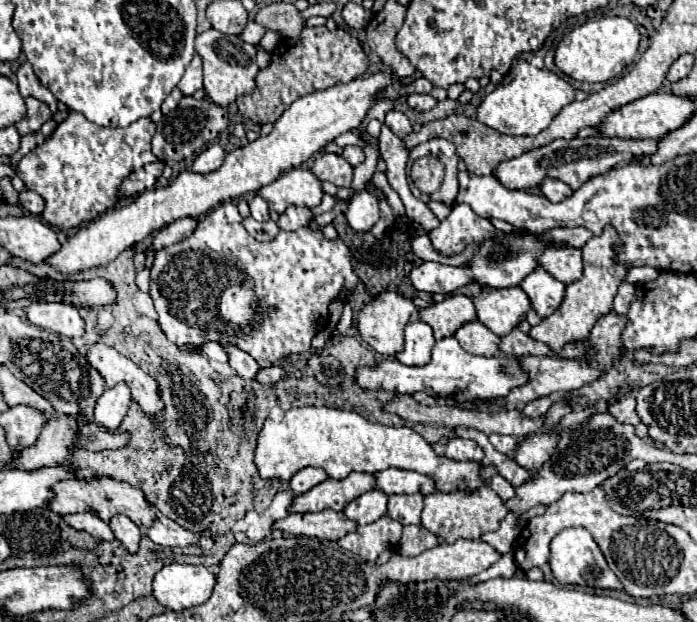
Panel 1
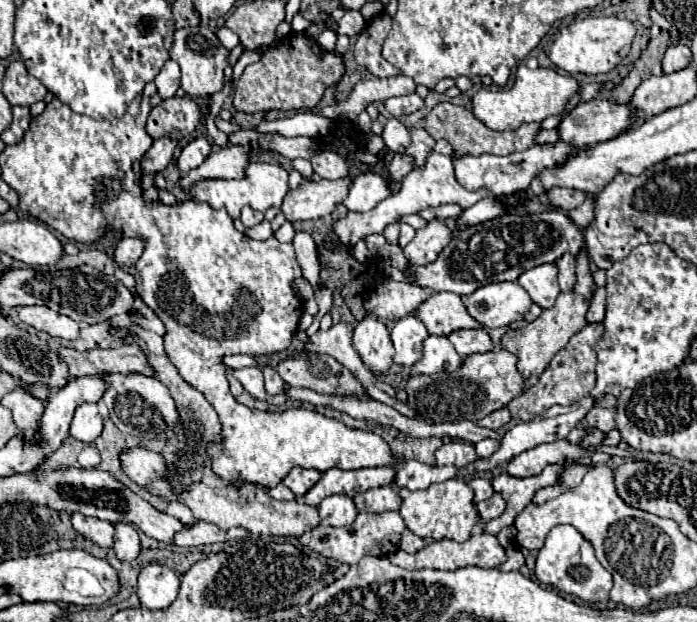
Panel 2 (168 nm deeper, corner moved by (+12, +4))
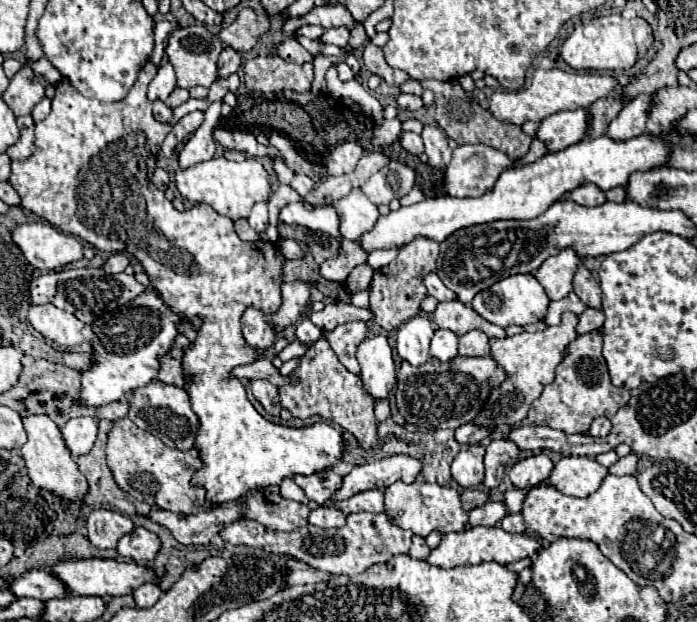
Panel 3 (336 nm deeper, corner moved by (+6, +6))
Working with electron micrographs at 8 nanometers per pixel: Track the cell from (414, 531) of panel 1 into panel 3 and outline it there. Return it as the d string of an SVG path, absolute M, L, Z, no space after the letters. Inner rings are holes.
M412 537L412 547L410 547L410 557L414 559L426 559L430 555L430 547L422 537Z

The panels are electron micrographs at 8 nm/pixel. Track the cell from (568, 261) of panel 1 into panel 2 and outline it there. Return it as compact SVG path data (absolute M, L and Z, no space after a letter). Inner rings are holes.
M564 253L554 265L558 267L560 289L562 291L570 291L574 287L574 283L576 283L576 261L574 261L574 255Z

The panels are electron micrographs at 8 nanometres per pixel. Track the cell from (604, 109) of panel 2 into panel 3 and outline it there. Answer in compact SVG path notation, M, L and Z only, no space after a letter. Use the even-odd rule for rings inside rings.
M586 109L554 113L554 117L546 117L540 123L534 137L540 139L550 153L556 153L586 137L586 121L588 121Z

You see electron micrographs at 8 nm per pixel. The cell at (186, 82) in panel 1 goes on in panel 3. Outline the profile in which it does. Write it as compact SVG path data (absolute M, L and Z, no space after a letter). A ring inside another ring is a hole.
M164 63L164 65L158 69L156 77L154 77L154 79L150 81L150 85L148 85L148 99L150 99L150 101L156 101L156 99L166 101L168 95L170 95L174 89L176 89L174 69L172 69L170 63Z

